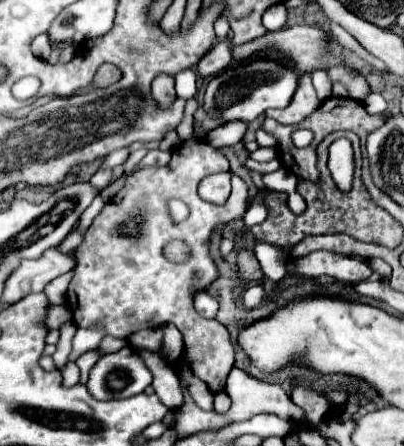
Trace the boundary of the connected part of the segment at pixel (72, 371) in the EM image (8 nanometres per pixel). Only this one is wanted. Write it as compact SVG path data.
M67 363L61 369L61 375L63 375L63 385L65 387L71 387L71 385L79 383L79 367L75 363Z

